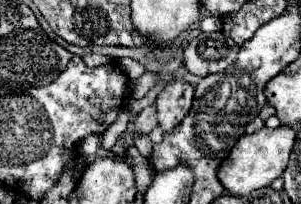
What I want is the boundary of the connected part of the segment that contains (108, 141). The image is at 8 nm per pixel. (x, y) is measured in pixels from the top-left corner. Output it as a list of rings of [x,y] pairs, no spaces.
[[[124,108],[122,114],[120,114],[120,118],[104,132],[104,136],[102,136],[102,148],[110,150],[116,144],[116,140],[120,138],[120,134],[126,132],[128,124],[130,124],[130,114],[128,114],[128,108]]]

